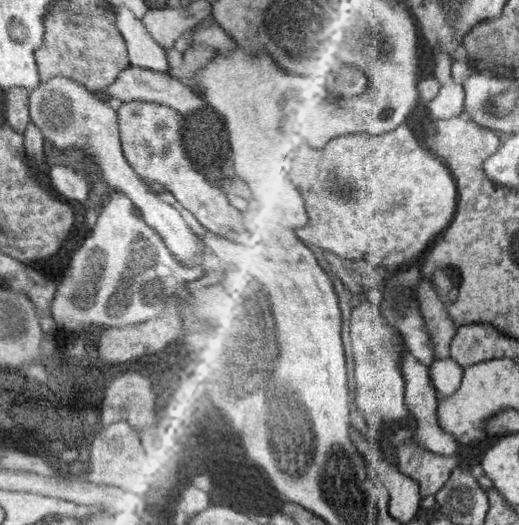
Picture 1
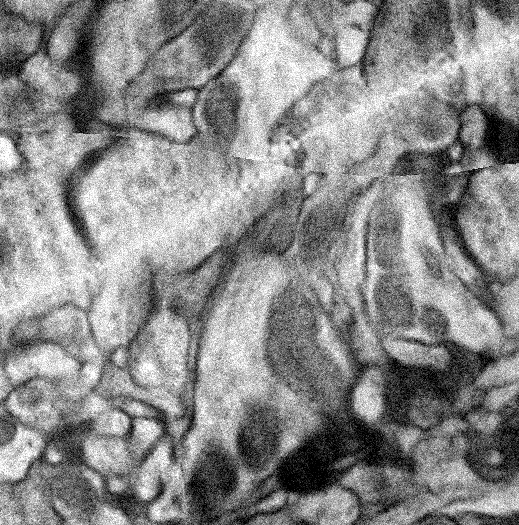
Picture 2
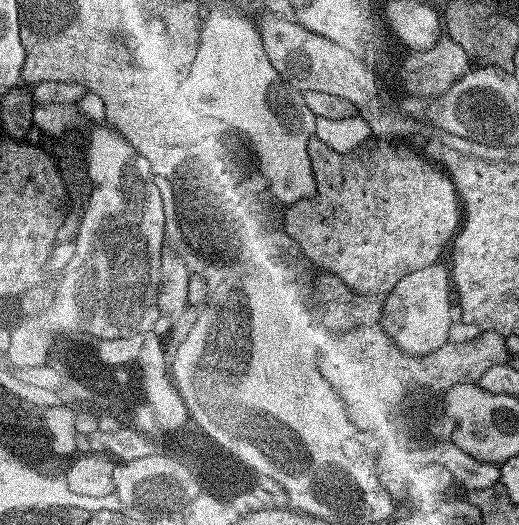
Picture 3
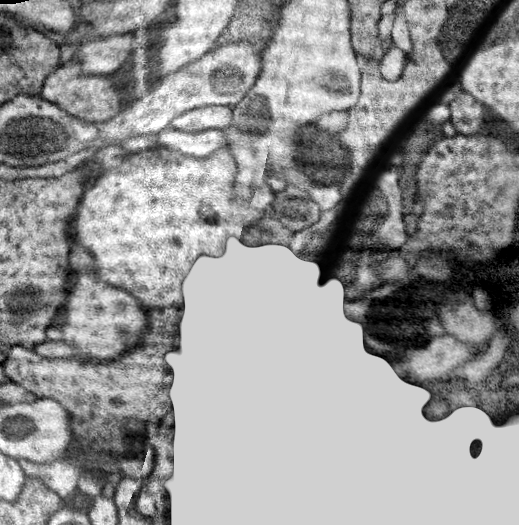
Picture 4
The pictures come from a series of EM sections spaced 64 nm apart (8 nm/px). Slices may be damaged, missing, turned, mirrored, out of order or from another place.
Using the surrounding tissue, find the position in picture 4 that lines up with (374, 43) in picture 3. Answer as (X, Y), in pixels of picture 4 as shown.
(136, 71)

